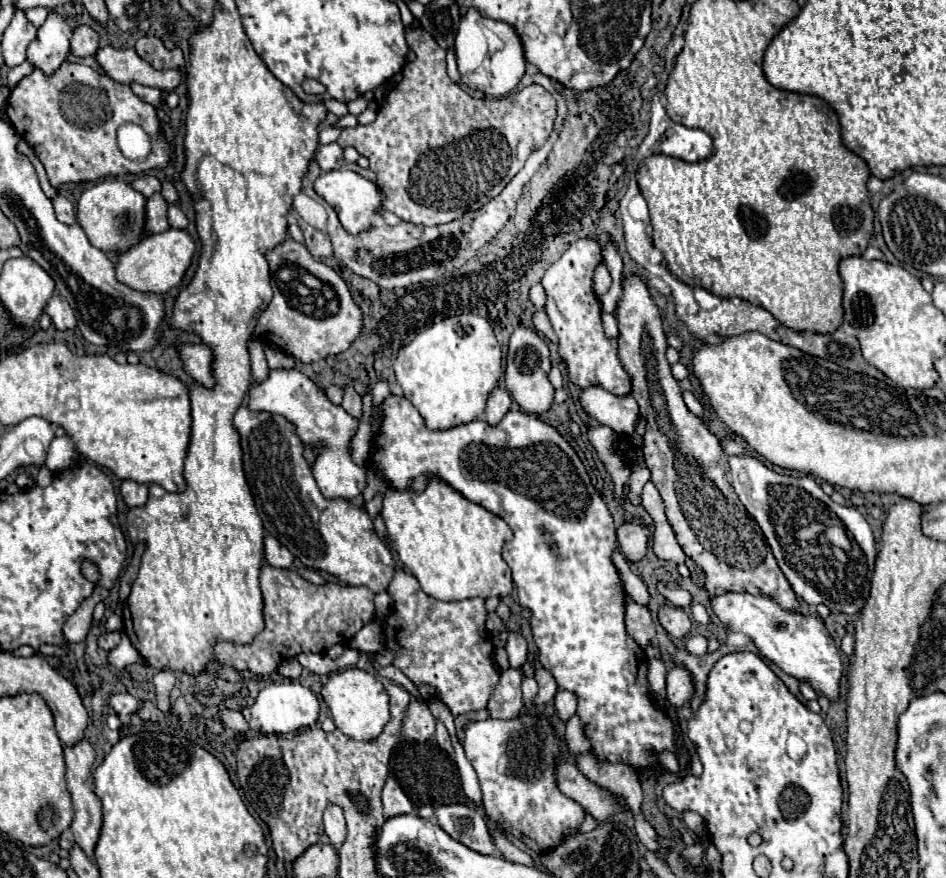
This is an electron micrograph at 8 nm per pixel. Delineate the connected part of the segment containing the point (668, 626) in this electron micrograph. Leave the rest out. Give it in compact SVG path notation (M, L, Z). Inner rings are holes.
M661 604L657 616L659 616L661 626L675 638L685 636L689 632L689 628L691 628L691 620L681 608L675 608L675 606L669 606L669 604Z

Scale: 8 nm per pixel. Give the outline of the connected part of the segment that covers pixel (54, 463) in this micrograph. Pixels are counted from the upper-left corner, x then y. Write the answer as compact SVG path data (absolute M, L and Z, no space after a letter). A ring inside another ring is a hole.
M61 436L61 438L53 438L43 466L49 468L51 472L61 472L65 468L71 468L77 460L79 460L79 454L75 452L73 442L69 440L69 436Z

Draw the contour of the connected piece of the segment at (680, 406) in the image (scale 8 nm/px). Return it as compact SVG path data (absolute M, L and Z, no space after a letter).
M627 276L623 280L617 322L619 360L631 376L631 396L647 418L643 452L651 470L651 482L665 502L669 524L673 526L683 552L705 570L707 592L759 590L761 594L771 596L779 606L797 610L797 596L777 566L759 524L747 514L733 490L729 456L709 428L687 410L681 398L681 388L671 376L671 366L665 360L667 340L661 328L659 310L651 300L647 286L637 276Z

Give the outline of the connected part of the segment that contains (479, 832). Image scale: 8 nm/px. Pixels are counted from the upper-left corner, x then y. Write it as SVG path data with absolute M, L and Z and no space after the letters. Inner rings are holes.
M449 804L439 806L435 810L435 816L439 820L439 826L457 842L479 854L493 854L495 844L489 834L487 822L479 810L465 804Z

